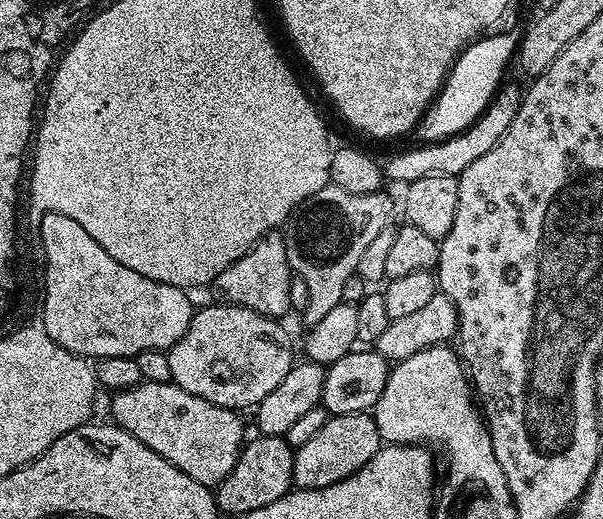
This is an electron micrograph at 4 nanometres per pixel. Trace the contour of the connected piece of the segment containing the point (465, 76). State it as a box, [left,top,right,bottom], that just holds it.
[414,31,518,141]

